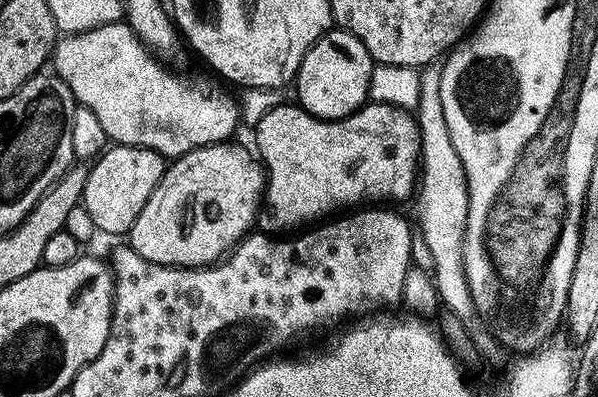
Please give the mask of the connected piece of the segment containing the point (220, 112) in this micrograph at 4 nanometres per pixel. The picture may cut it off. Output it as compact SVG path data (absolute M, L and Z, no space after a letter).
M118 22L116 24L104 24L98 28L92 28L90 32L75 32L72 34L65 34L58 39L51 57L51 68L56 76L63 82L67 82L67 86L71 90L71 94L77 100L78 104L87 106L91 110L95 110L95 115L98 116L100 124L103 126L103 130L107 130L110 141L113 144L130 144L131 146L139 146L140 148L150 148L159 153L160 156L166 158L176 158L187 154L191 150L196 148L202 148L208 144L219 144L230 139L229 136L236 130L237 124L239 125L239 104L236 99L233 100L225 92L220 92L217 88L205 88L201 89L199 85L192 84L189 80L184 80L181 76L176 76L173 72L168 72L161 64L162 61L158 59L154 53L150 52L145 47L145 43L140 40L129 27L128 23Z

